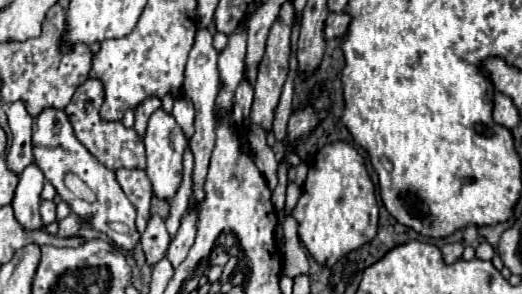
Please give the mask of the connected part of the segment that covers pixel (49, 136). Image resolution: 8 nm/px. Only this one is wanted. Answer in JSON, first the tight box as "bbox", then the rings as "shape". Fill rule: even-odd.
{"bbox":[33,110,139,254],"shape":[[[47,110],[37,118],[37,132],[33,134],[33,154],[35,154],[37,166],[43,170],[45,178],[51,180],[51,184],[57,188],[57,194],[69,204],[69,208],[73,212],[77,212],[81,218],[91,218],[91,226],[95,230],[103,232],[109,240],[113,240],[115,246],[119,246],[119,248],[127,250],[127,254],[131,254],[135,244],[139,242],[139,232],[135,230],[135,208],[127,200],[119,182],[115,180],[115,172],[107,170],[103,164],[99,164],[91,156],[91,152],[87,152],[87,148],[83,148],[83,144],[75,138],[73,128],[71,128],[67,114],[63,110]],[[57,124],[59,124],[59,132],[55,132]],[[67,172],[79,176],[87,184],[87,188],[95,194],[95,202],[85,202],[85,200],[77,198],[65,186]],[[111,224],[125,224],[129,228],[129,234],[121,234],[121,232],[113,230]]]}

